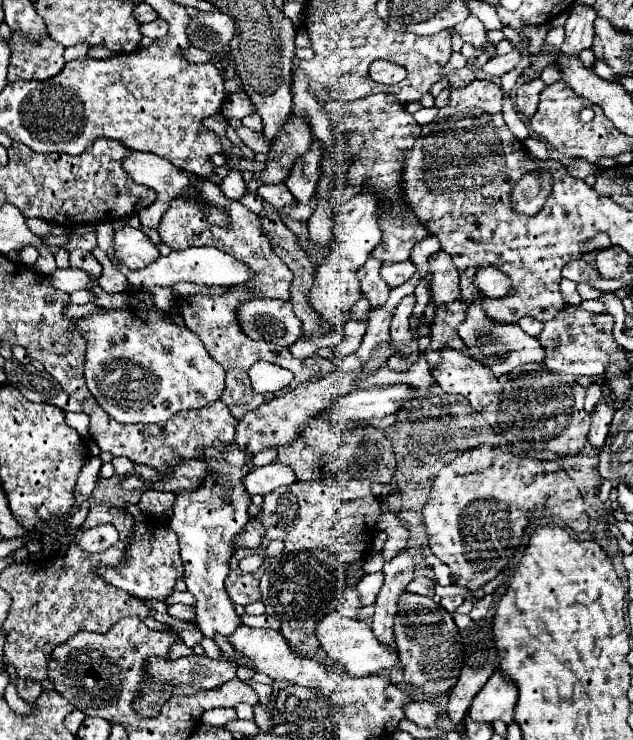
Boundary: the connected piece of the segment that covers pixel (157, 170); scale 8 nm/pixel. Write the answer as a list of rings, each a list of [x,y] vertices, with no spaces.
[[[133,152],[131,156],[127,156],[127,158],[123,160],[123,170],[125,170],[135,182],[141,182],[141,184],[145,184],[145,186],[149,186],[149,188],[153,188],[153,190],[157,192],[157,200],[155,200],[151,206],[143,208],[143,212],[139,212],[141,224],[147,226],[147,228],[157,228],[157,224],[161,222],[161,218],[163,218],[163,214],[167,212],[169,202],[171,202],[173,198],[193,198],[193,196],[191,196],[191,194],[193,194],[193,180],[189,178],[187,172],[175,168],[167,158],[159,158],[159,156],[149,154],[149,152]]]

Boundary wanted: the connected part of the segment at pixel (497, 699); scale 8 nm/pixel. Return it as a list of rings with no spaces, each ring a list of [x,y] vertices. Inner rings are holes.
[[[495,672],[483,690],[473,698],[469,716],[477,722],[503,720],[509,724],[513,720],[513,708],[517,704],[517,688],[501,672]]]

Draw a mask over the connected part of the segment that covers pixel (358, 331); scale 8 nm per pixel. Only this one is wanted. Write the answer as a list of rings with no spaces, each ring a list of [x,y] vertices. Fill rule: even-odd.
[[[355,320],[347,322],[347,326],[345,326],[345,340],[339,344],[339,350],[337,350],[337,354],[341,358],[357,352],[357,348],[363,342],[365,328],[367,328],[367,322],[355,322]]]

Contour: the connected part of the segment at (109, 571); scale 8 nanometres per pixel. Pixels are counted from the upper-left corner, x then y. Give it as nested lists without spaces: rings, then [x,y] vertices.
[[[133,518],[133,542],[127,548],[125,562],[121,566],[95,568],[95,574],[107,580],[107,584],[143,600],[163,600],[165,596],[169,596],[175,586],[175,572],[183,572],[183,562],[179,556],[177,536],[171,526],[163,522],[139,522],[137,518]]]

